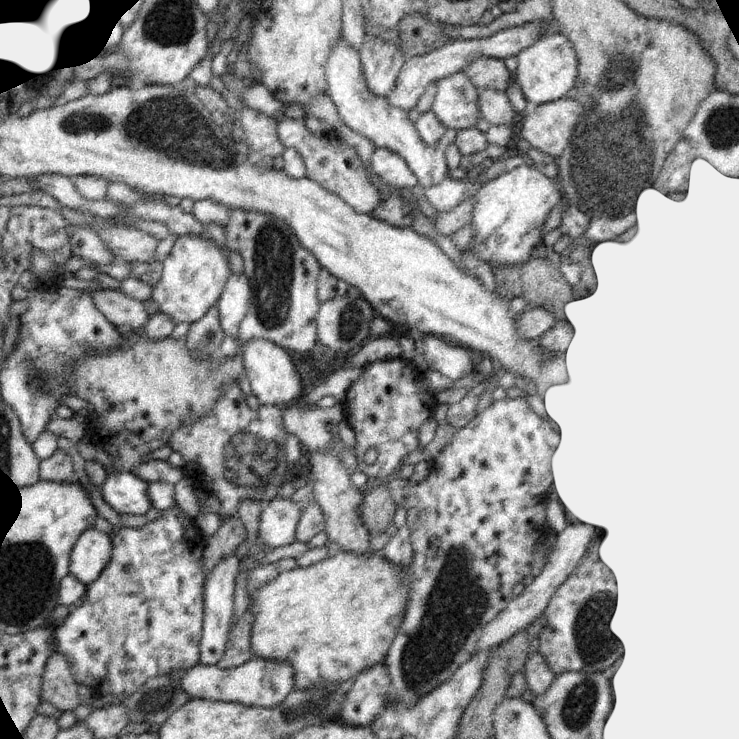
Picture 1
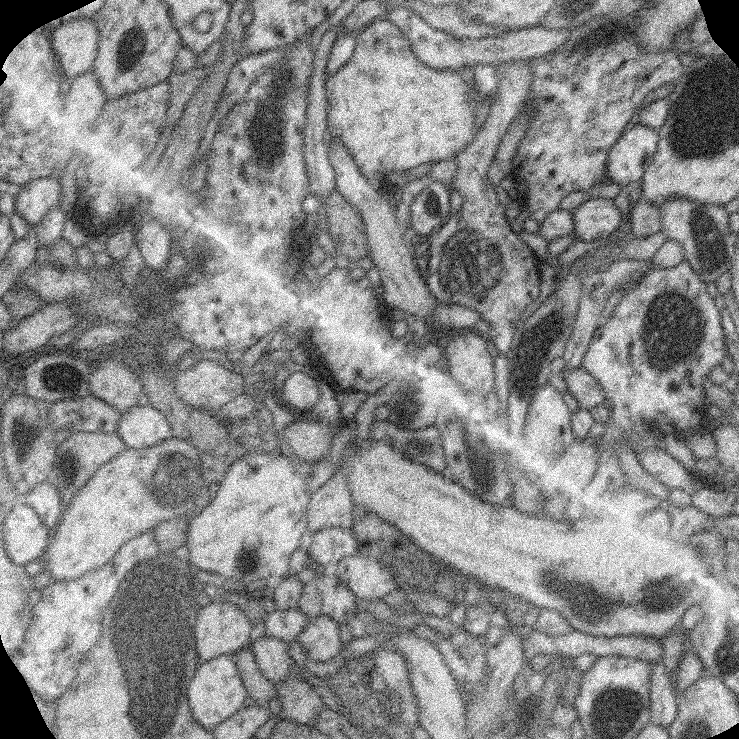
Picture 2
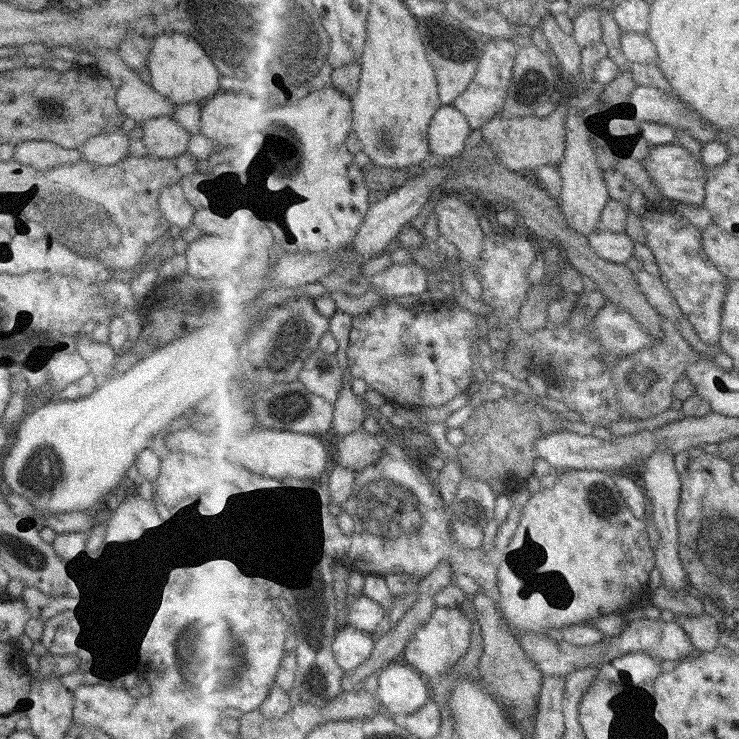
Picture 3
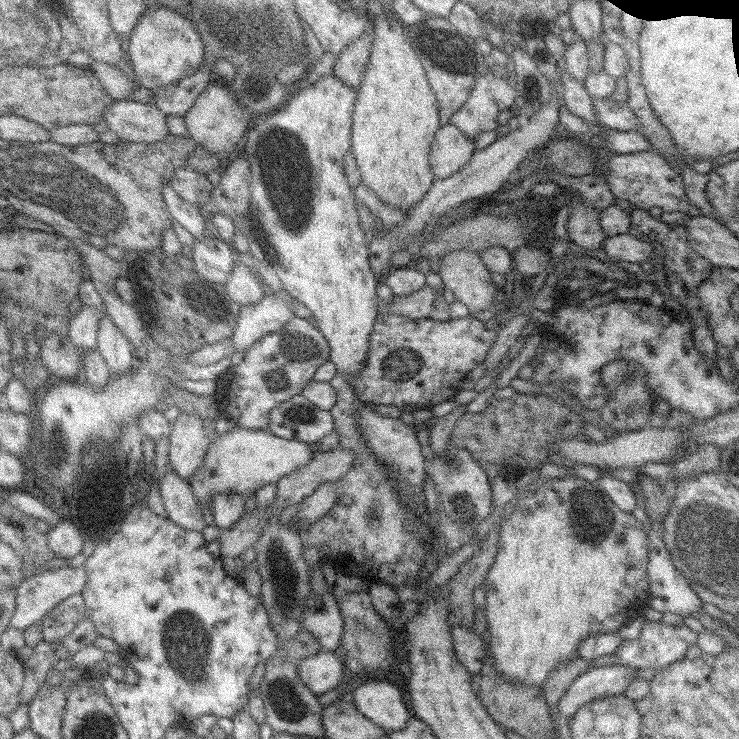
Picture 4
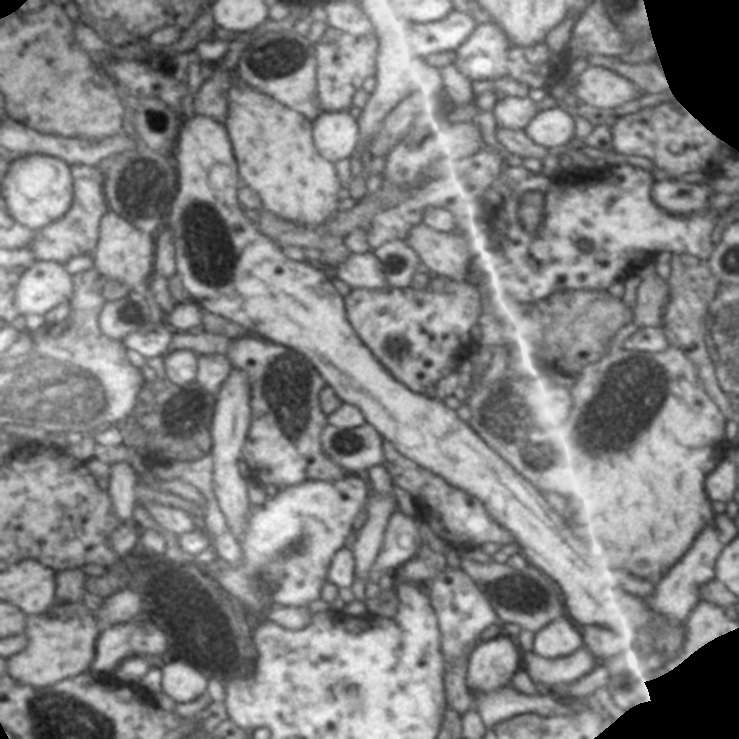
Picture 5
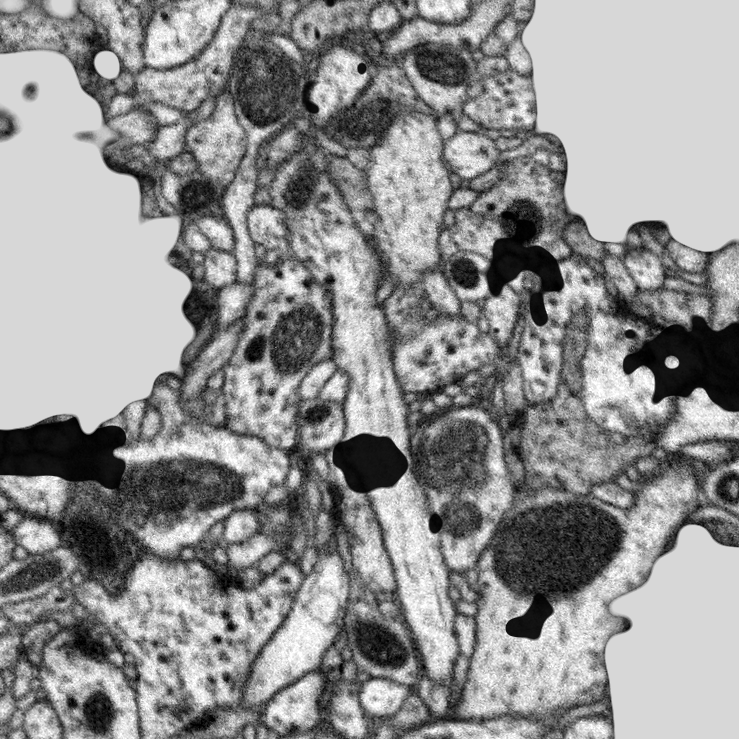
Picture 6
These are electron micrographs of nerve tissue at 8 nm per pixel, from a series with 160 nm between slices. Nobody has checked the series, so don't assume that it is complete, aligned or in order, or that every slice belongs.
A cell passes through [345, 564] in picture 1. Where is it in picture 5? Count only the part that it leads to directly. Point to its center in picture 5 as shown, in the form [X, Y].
[644, 434]

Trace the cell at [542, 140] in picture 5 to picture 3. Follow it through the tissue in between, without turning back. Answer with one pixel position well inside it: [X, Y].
[617, 247]

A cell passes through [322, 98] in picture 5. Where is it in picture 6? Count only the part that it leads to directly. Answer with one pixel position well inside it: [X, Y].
[514, 103]

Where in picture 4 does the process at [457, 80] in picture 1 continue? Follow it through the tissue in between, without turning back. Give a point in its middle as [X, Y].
[186, 215]

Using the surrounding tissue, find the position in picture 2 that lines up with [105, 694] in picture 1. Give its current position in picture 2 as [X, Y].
[617, 12]

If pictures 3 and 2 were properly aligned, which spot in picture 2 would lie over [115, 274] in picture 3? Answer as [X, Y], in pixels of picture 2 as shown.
[427, 658]

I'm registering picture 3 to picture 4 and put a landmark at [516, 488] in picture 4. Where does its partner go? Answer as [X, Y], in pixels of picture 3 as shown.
[526, 489]

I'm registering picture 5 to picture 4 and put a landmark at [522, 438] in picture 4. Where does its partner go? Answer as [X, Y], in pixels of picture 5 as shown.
[545, 348]

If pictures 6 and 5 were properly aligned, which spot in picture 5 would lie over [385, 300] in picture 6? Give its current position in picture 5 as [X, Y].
[346, 324]

